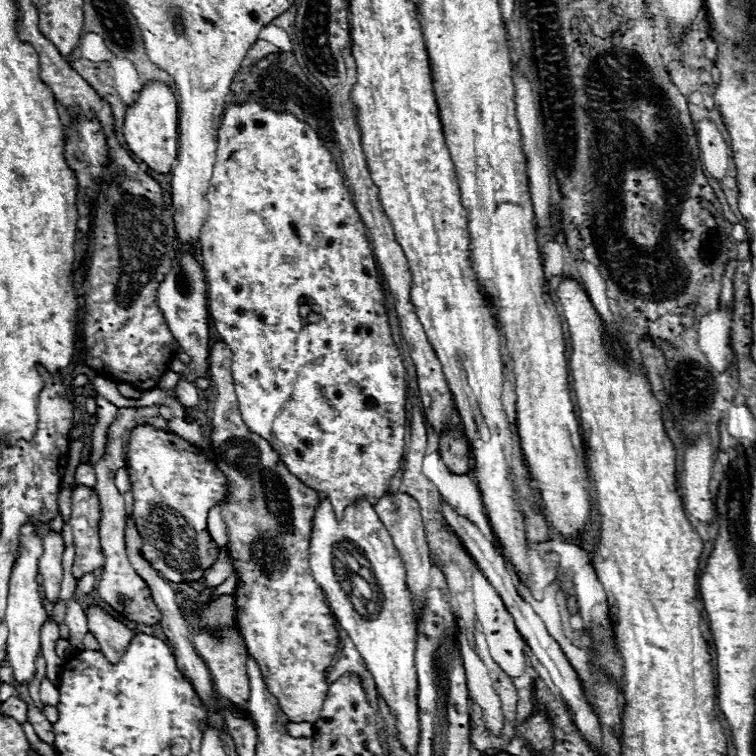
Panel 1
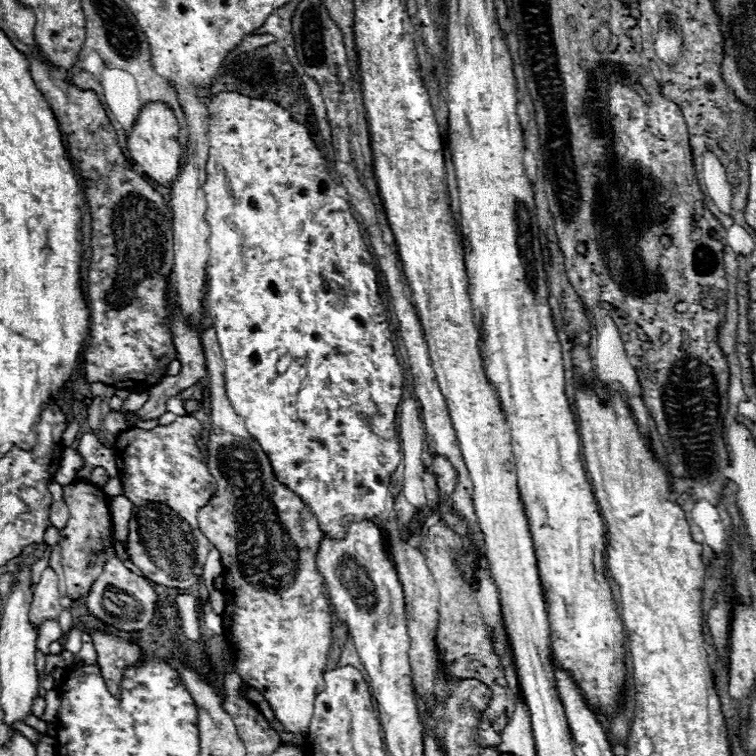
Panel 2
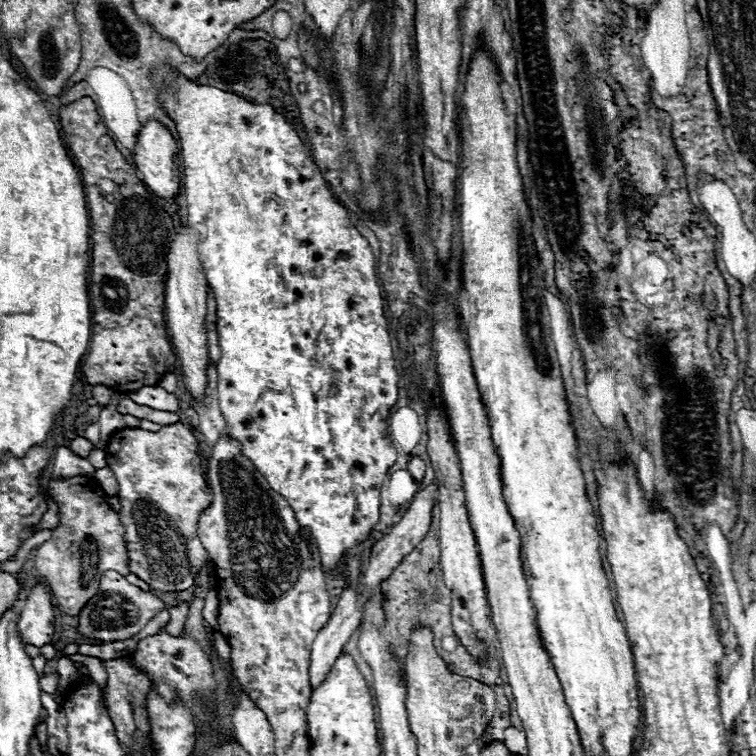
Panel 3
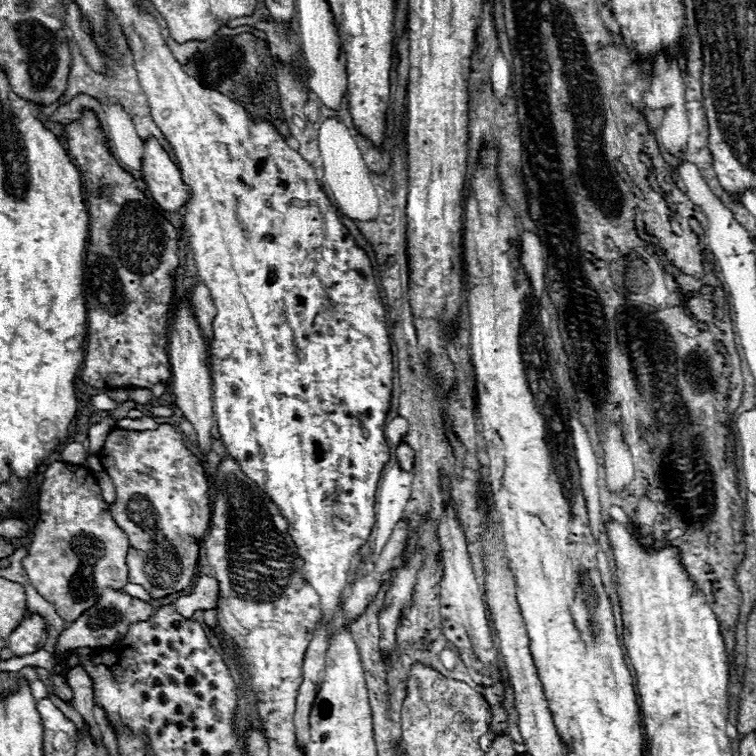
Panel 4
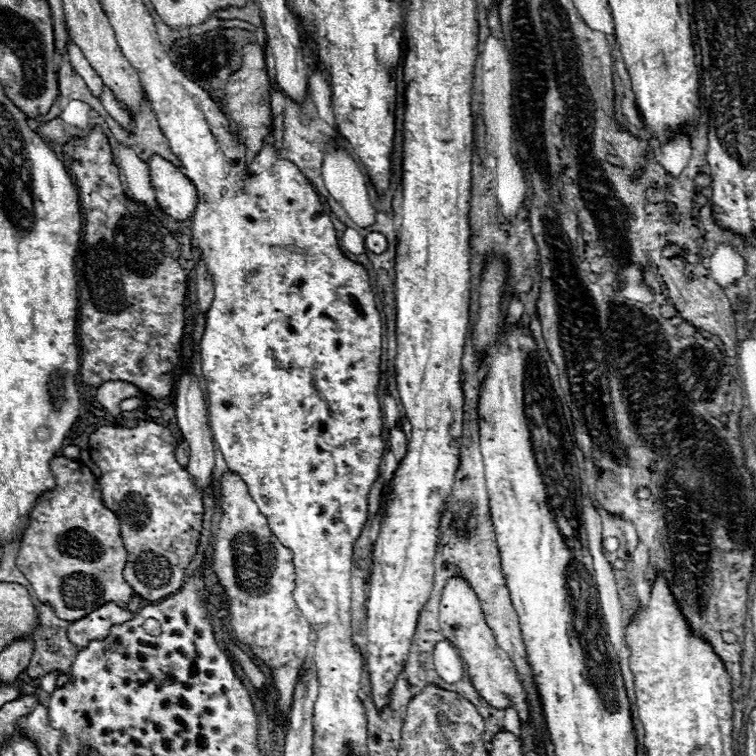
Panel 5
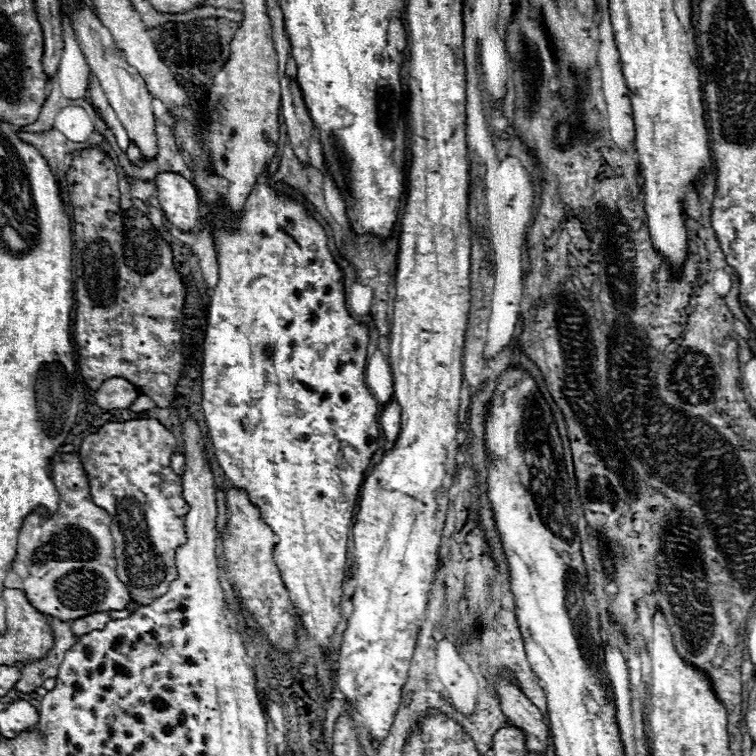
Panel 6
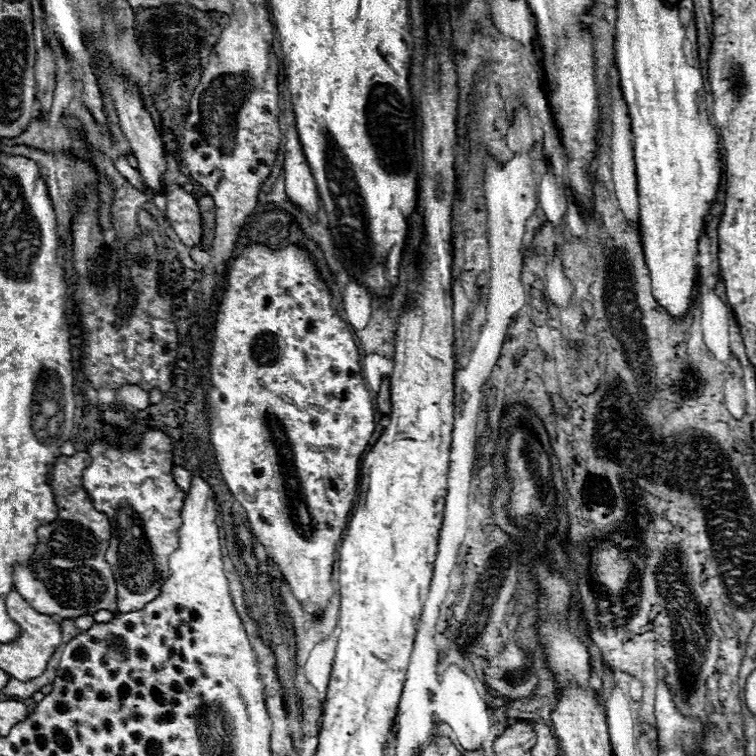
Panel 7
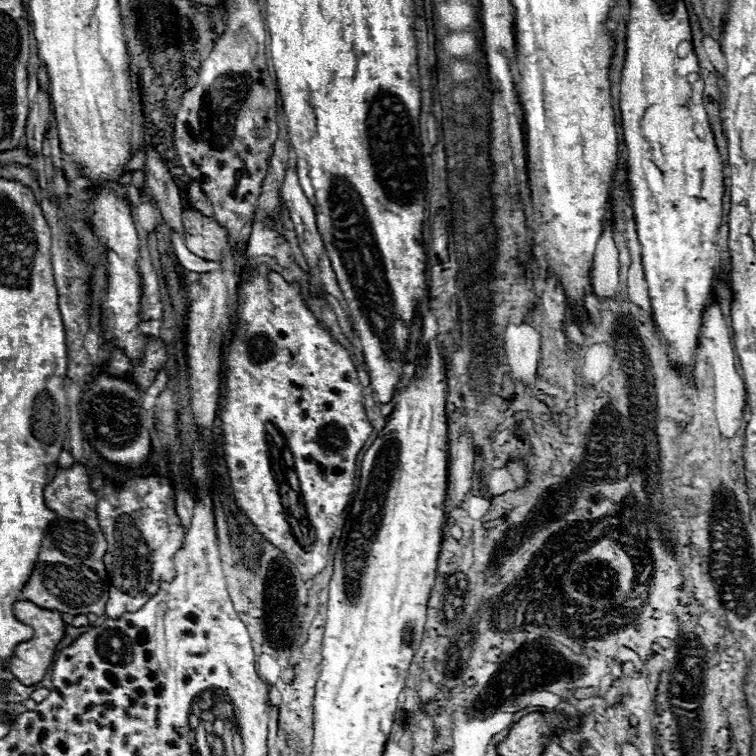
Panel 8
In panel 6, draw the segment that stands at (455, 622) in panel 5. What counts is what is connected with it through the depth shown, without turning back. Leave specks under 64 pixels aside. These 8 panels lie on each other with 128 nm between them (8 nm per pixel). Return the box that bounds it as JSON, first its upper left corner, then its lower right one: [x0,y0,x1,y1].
[496,680,548,754]

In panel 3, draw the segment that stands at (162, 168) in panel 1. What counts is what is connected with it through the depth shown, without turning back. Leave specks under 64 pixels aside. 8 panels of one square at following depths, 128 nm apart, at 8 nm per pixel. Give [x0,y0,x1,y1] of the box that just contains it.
[134,120,180,198]

